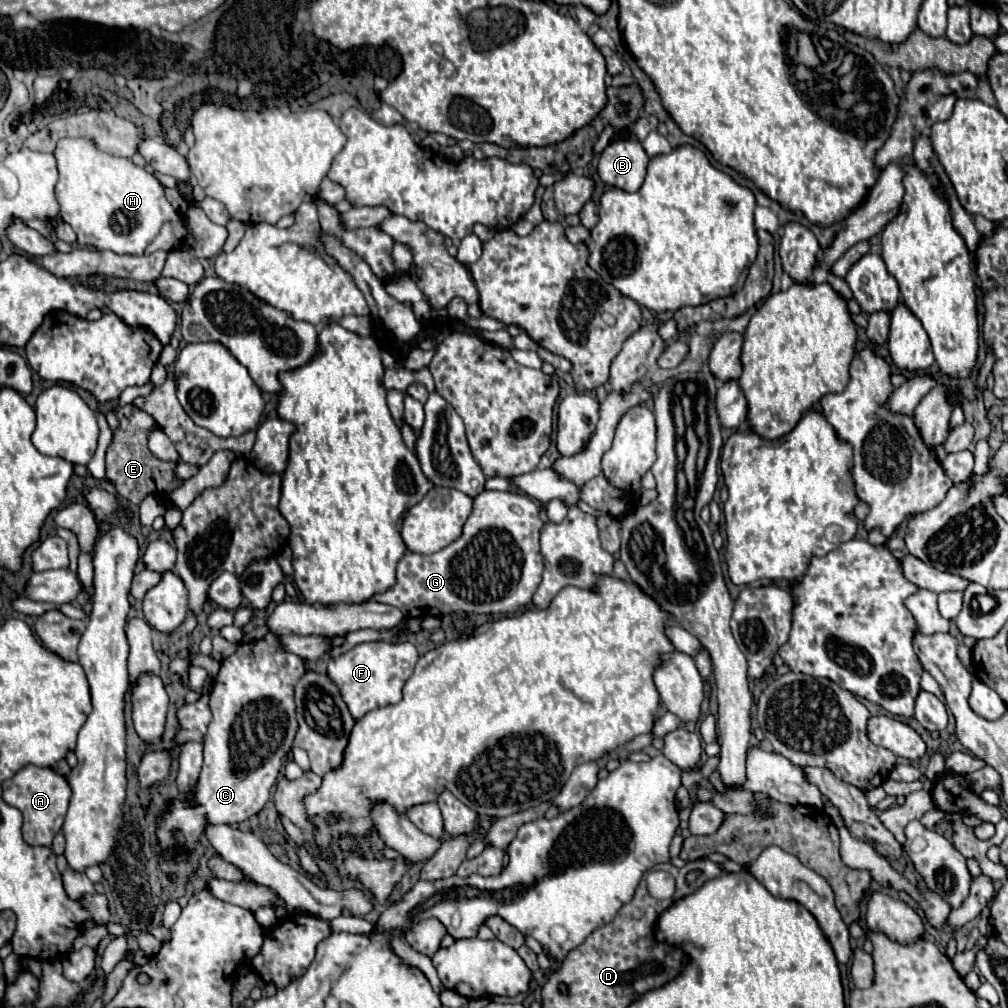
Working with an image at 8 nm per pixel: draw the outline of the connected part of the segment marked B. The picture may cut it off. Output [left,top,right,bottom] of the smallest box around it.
[597,140,649,192]

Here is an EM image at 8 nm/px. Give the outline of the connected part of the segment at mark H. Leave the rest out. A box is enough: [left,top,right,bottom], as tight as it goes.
[55,138,185,254]

